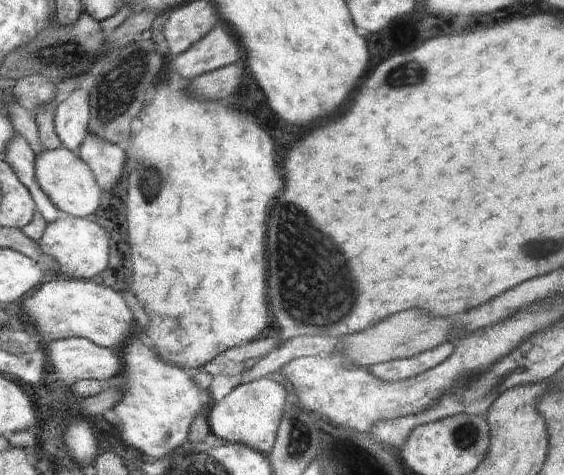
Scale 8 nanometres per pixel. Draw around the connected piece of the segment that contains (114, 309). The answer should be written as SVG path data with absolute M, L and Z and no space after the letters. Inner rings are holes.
M66 277L47 281L19 304L25 315L22 320L32 328L32 333L37 331L45 341L86 338L97 346L116 348L121 347L133 333L133 311L127 307L125 299L110 287L93 281Z

